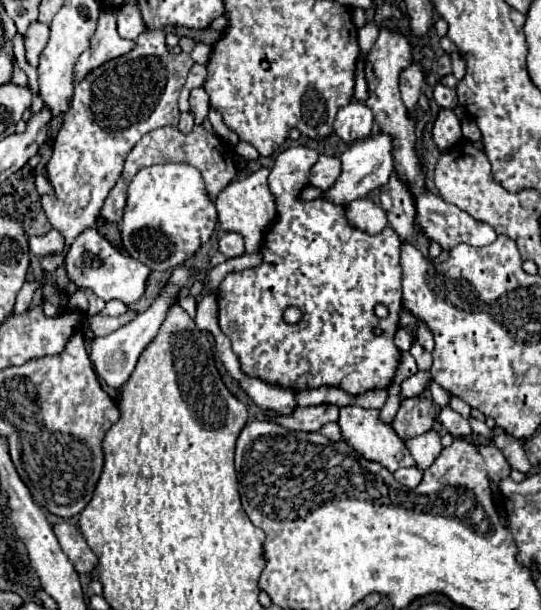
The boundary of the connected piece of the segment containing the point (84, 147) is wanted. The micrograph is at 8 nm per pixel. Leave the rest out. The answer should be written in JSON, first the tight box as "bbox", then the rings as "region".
{"bbox":[42,30,192,274],"region":[[[144,30],[134,50],[104,62],[78,82],[72,106],[52,144],[52,158],[46,164],[56,196],[42,196],[42,208],[50,224],[64,234],[66,248],[60,254],[42,258],[44,274],[54,272],[64,262],[70,242],[96,224],[96,216],[122,172],[126,154],[136,142],[154,128],[178,124],[178,96],[192,64],[190,54],[174,56],[168,52],[162,30]]]}

